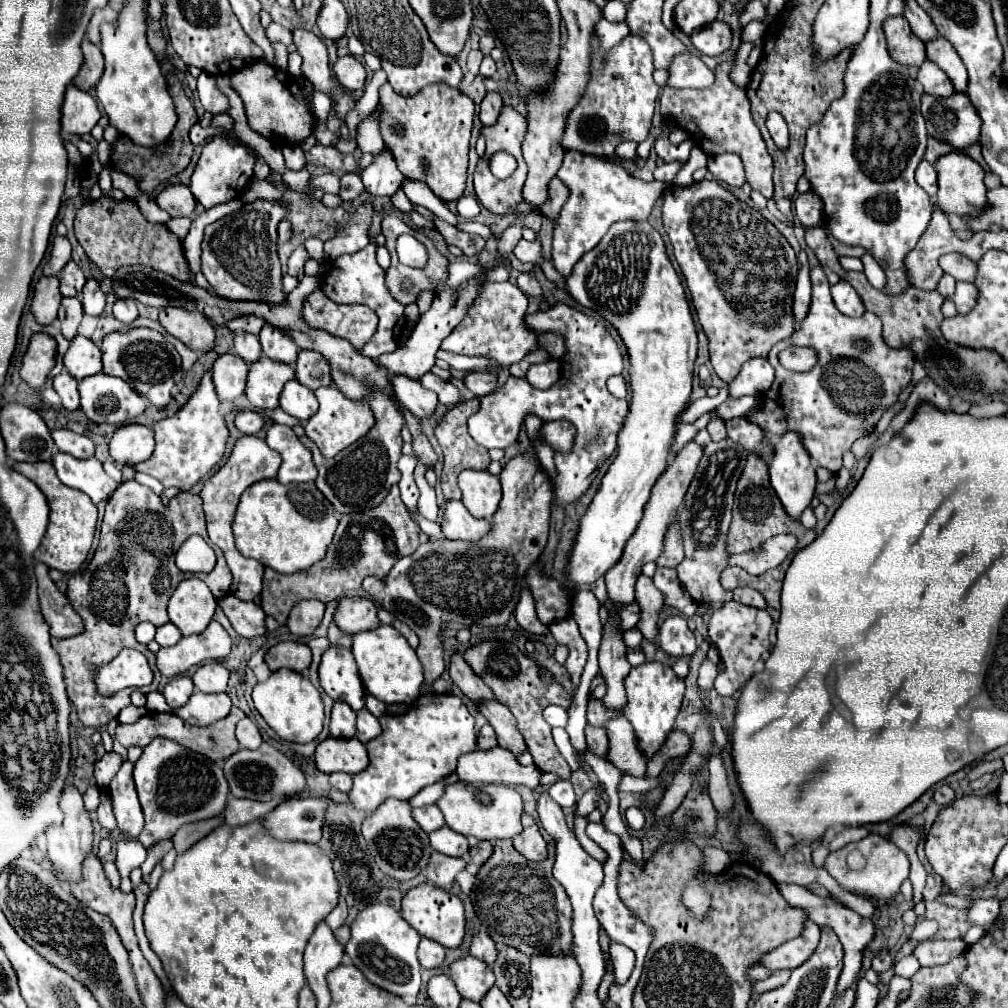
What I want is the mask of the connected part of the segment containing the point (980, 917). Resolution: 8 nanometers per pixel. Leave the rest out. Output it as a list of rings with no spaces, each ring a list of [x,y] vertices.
[[[989,898],[989,900],[973,900],[969,904],[969,914],[967,914],[967,922],[971,926],[991,926],[991,922],[997,918],[999,914],[999,900],[997,898]]]

